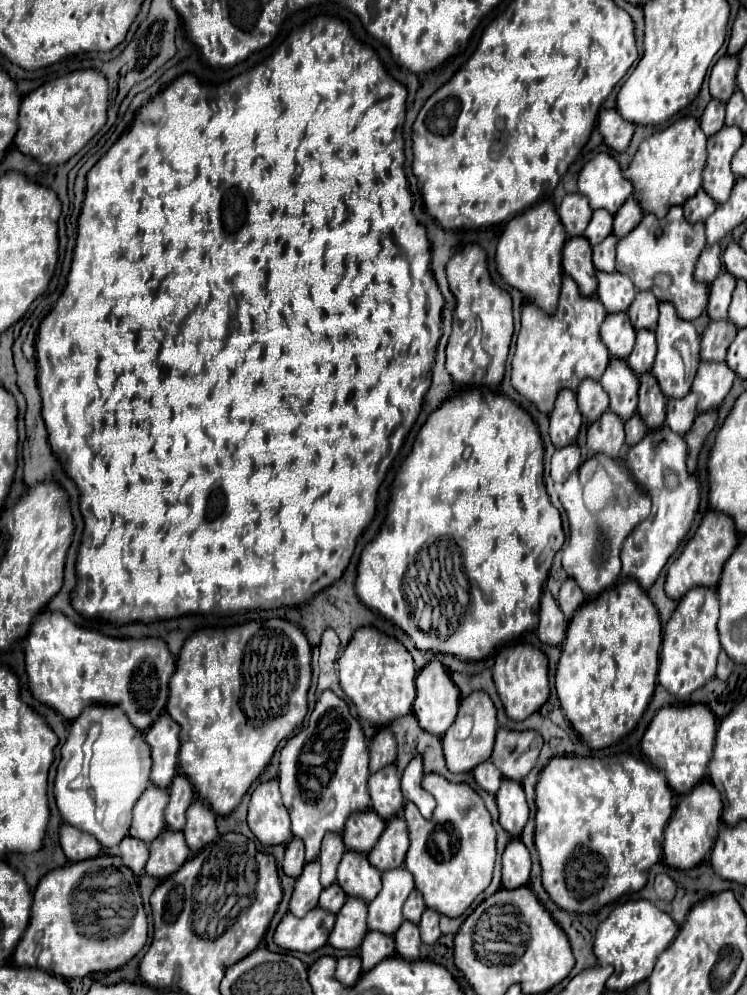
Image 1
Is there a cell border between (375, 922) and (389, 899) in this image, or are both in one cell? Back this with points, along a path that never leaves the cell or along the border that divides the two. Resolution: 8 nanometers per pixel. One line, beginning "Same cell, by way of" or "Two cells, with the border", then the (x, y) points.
Same cell, by way of (374, 908)

